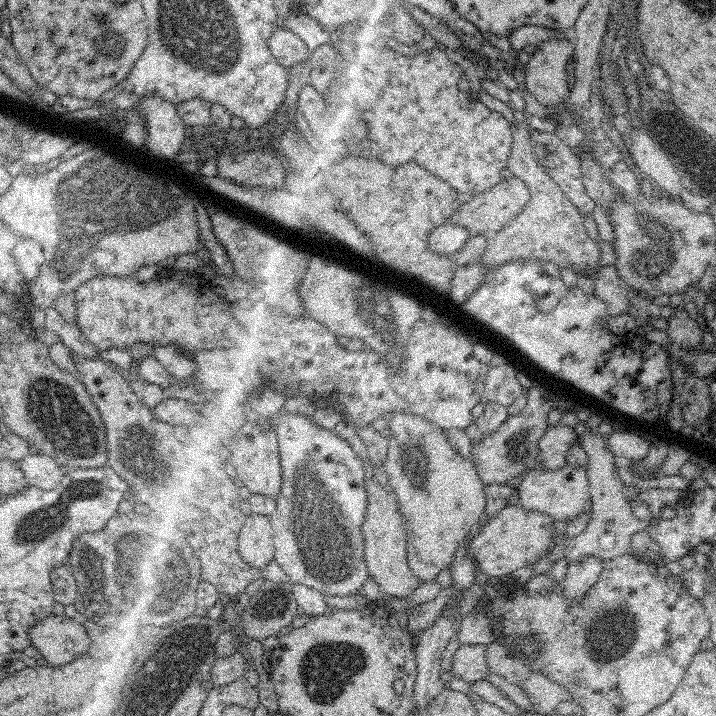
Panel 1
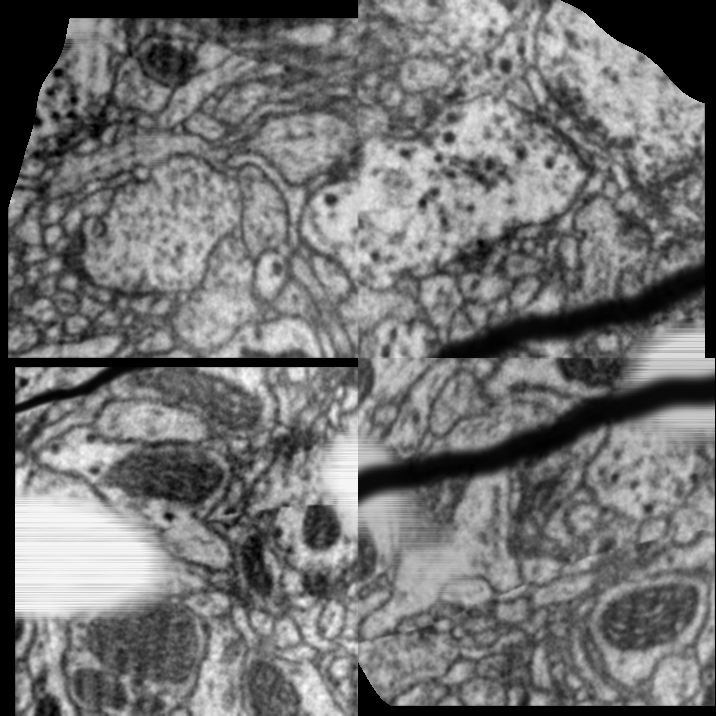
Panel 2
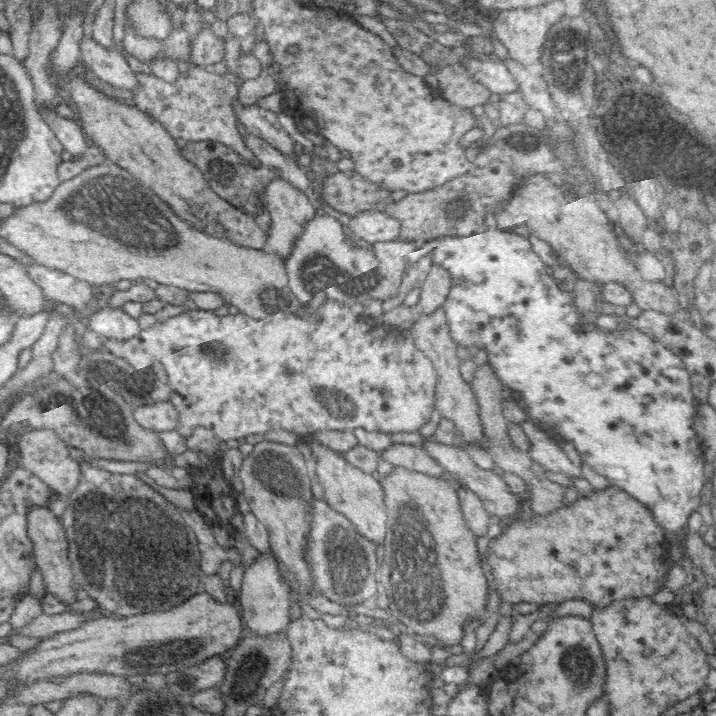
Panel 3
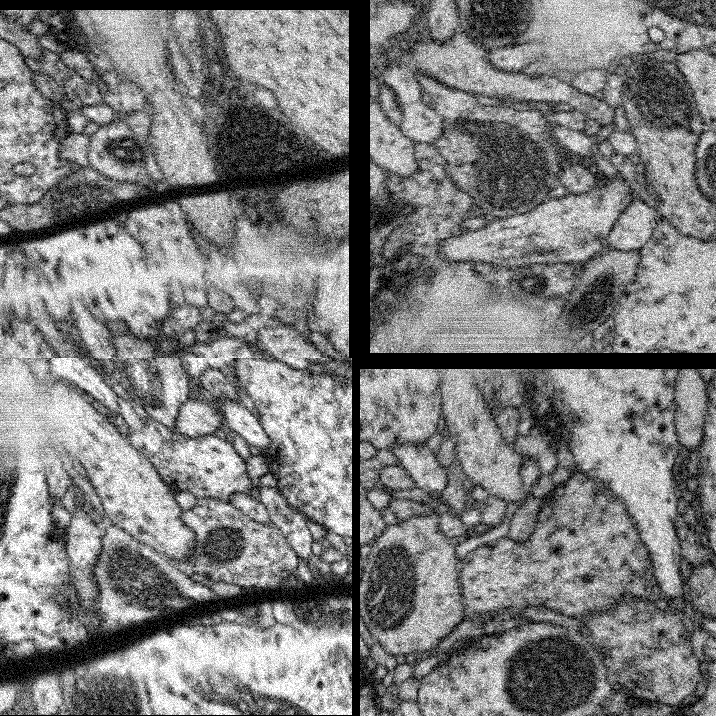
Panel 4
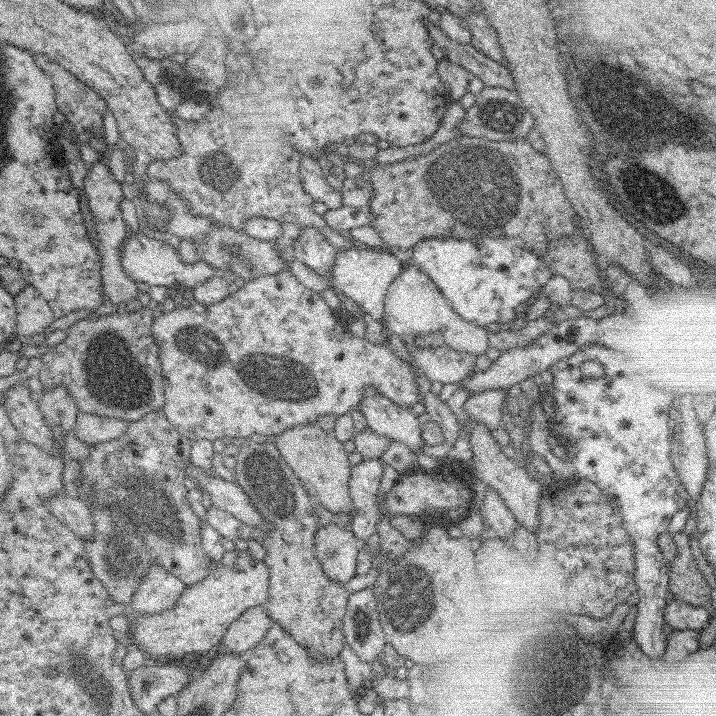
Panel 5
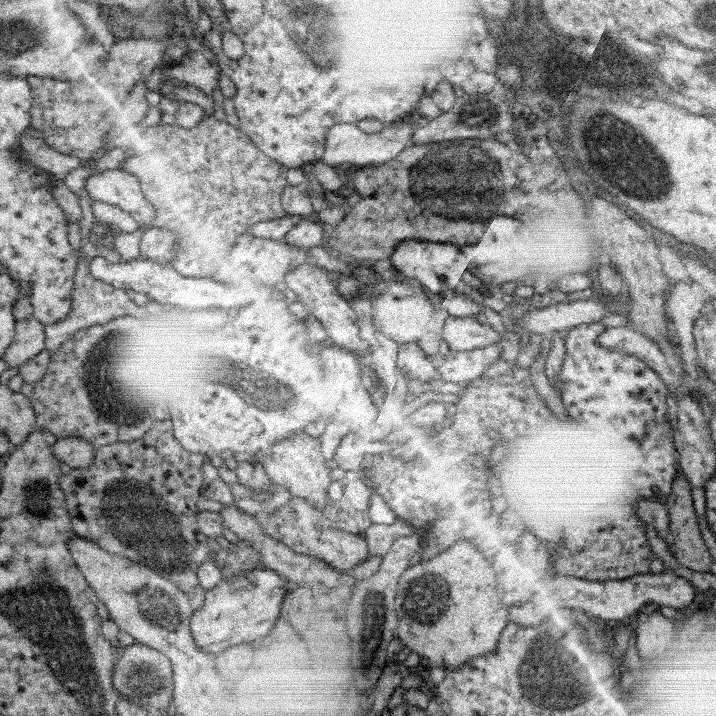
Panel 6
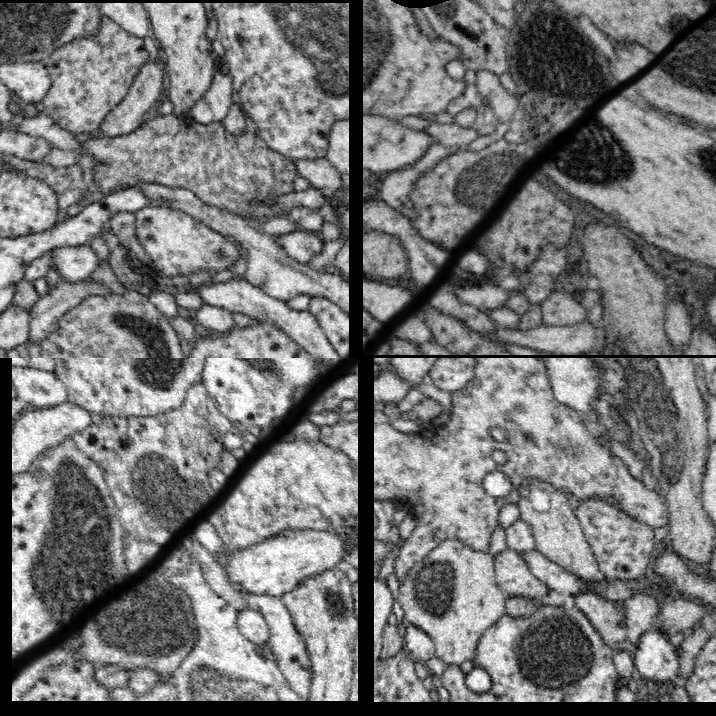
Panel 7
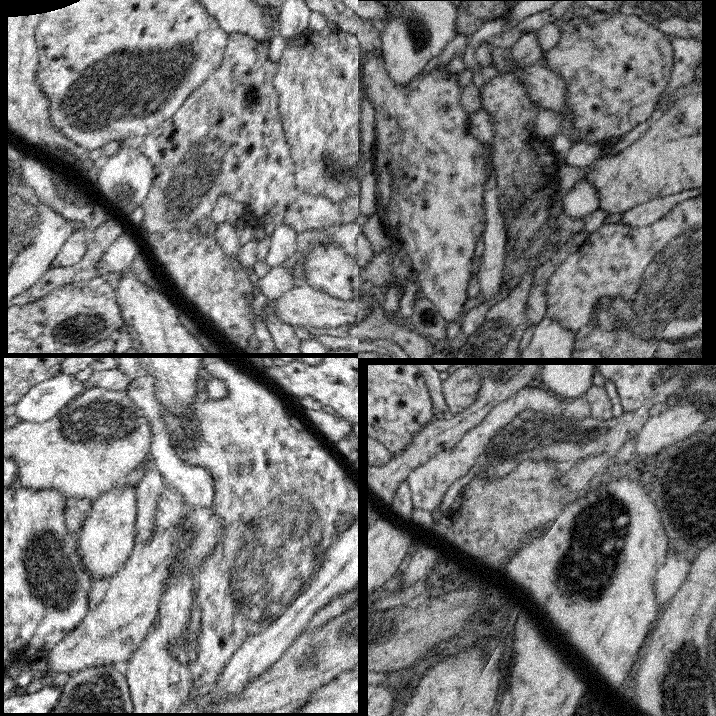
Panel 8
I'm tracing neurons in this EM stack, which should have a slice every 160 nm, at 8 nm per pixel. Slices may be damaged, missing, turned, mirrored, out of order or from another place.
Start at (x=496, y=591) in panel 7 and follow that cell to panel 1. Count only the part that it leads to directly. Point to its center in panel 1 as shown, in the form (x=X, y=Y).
(x=443, y=502)

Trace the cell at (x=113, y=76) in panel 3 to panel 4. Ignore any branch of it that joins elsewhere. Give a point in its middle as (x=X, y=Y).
(x=65, y=363)

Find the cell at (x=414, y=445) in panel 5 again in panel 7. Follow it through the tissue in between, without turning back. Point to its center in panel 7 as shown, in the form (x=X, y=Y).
(x=239, y=296)

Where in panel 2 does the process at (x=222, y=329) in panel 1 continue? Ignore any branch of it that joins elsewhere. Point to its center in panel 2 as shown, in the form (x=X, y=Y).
(x=556, y=470)

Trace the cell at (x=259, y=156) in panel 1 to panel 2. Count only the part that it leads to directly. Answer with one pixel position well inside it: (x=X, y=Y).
(x=460, y=396)

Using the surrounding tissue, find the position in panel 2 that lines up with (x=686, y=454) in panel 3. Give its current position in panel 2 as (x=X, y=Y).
(x=564, y=147)

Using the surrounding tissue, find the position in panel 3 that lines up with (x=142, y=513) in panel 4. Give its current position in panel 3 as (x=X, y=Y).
(x=134, y=151)

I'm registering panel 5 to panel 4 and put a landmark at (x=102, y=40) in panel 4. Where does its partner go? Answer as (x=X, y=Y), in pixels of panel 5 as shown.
(x=495, y=17)

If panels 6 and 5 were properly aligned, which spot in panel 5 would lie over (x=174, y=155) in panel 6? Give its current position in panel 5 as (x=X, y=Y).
(x=188, y=146)

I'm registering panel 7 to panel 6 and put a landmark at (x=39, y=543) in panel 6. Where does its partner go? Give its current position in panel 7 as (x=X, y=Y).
(x=72, y=511)

